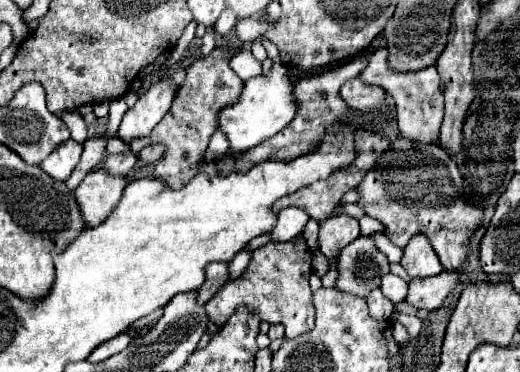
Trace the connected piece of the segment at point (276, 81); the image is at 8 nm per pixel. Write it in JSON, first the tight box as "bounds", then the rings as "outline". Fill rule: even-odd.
{"bounds":[218,37,296,154],"outline":[[[263,37],[261,42],[268,57],[274,62],[272,72],[268,76],[256,76],[256,78],[246,80],[240,98],[232,106],[226,106],[224,110],[220,110],[220,114],[218,114],[218,130],[226,136],[228,150],[232,154],[246,152],[248,148],[256,146],[258,142],[274,136],[284,126],[288,126],[288,122],[294,118],[294,112],[296,112],[296,104],[292,100],[292,82],[288,78],[286,66],[280,62],[278,49]]]}

